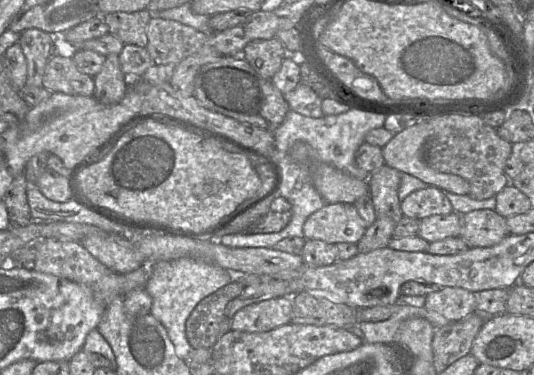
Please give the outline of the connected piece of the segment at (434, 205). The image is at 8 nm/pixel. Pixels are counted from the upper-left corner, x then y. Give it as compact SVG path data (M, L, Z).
M434 186L412 192L400 203L403 216L421 220L432 215L453 212L452 205L443 192Z

